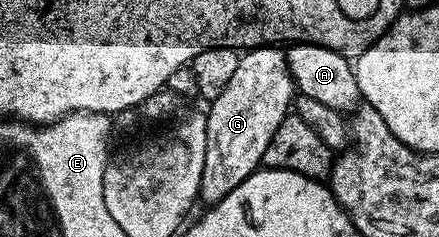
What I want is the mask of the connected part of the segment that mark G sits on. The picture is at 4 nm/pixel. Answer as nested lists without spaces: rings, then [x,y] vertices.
[[[281,46],[252,47],[239,58],[236,73],[232,73],[232,81],[224,85],[224,93],[220,93],[220,97],[212,100],[209,104],[210,111],[205,112],[208,141],[204,153],[204,173],[200,173],[198,190],[198,199],[201,202],[213,205],[224,201],[224,197],[228,197],[228,193],[232,193],[232,189],[236,189],[240,181],[244,181],[262,167],[264,149],[268,149],[268,141],[276,137],[276,129],[280,129],[286,116],[291,114],[295,98],[294,78],[290,76],[286,64],[286,52]]]

